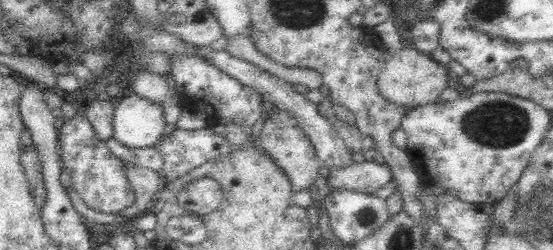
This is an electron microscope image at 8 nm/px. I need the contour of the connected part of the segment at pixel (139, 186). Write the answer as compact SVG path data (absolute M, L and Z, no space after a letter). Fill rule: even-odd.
M121 160L121 162L123 162L125 176L127 176L129 184L135 190L134 213L131 213L131 207L121 211L121 215L125 215L130 220L152 210L155 195L161 190L164 181L162 174L159 172L139 167L129 161Z

